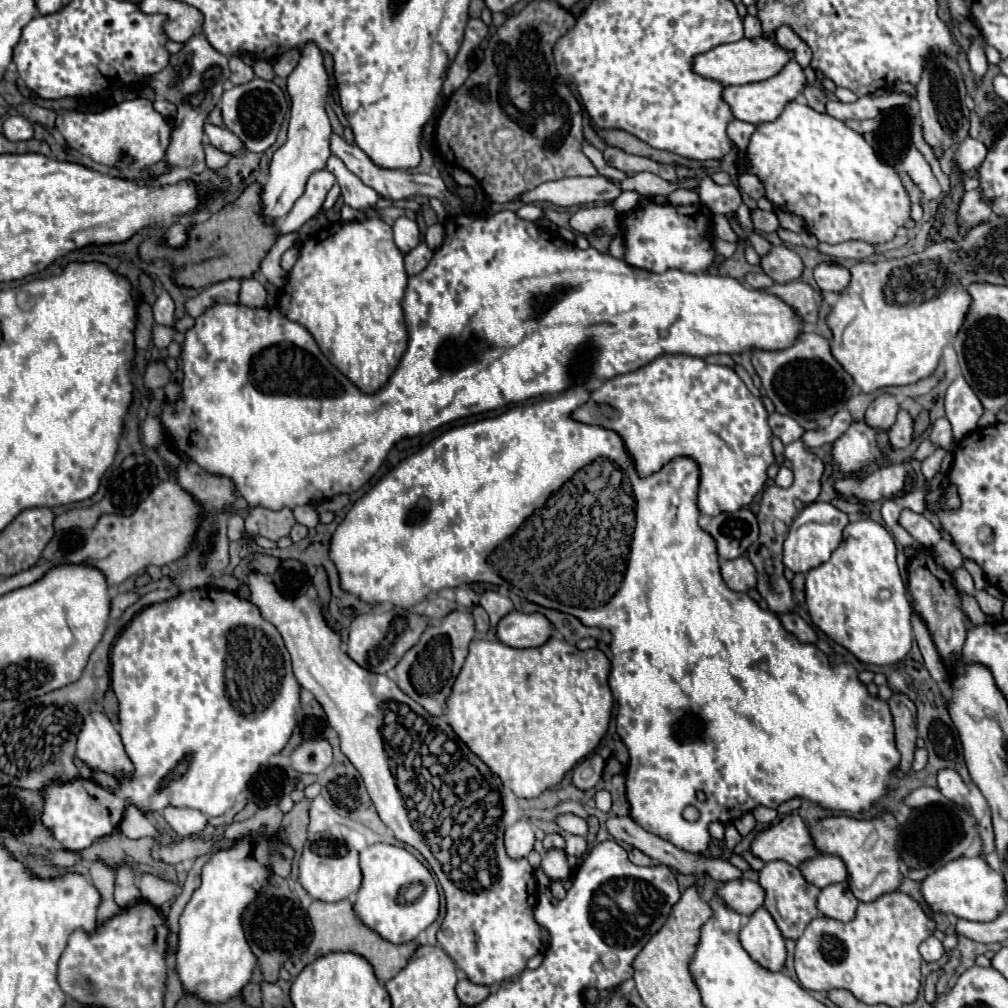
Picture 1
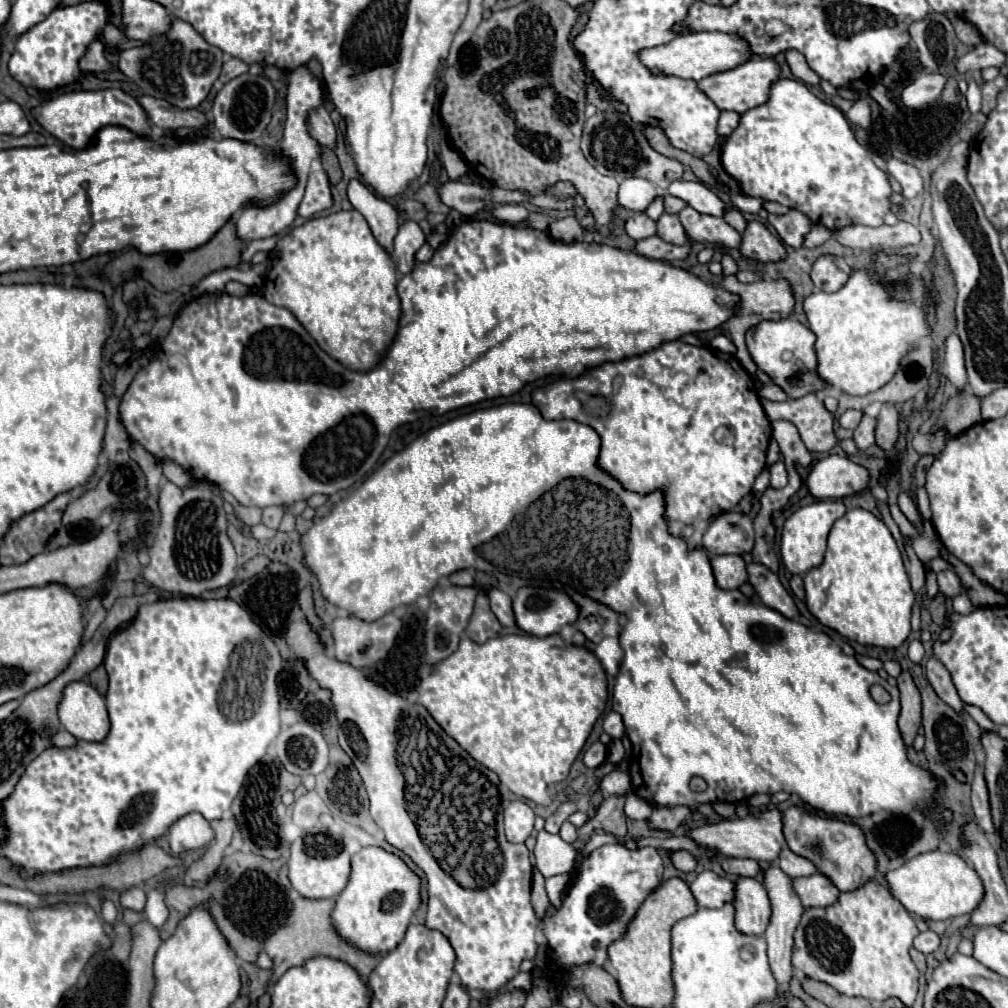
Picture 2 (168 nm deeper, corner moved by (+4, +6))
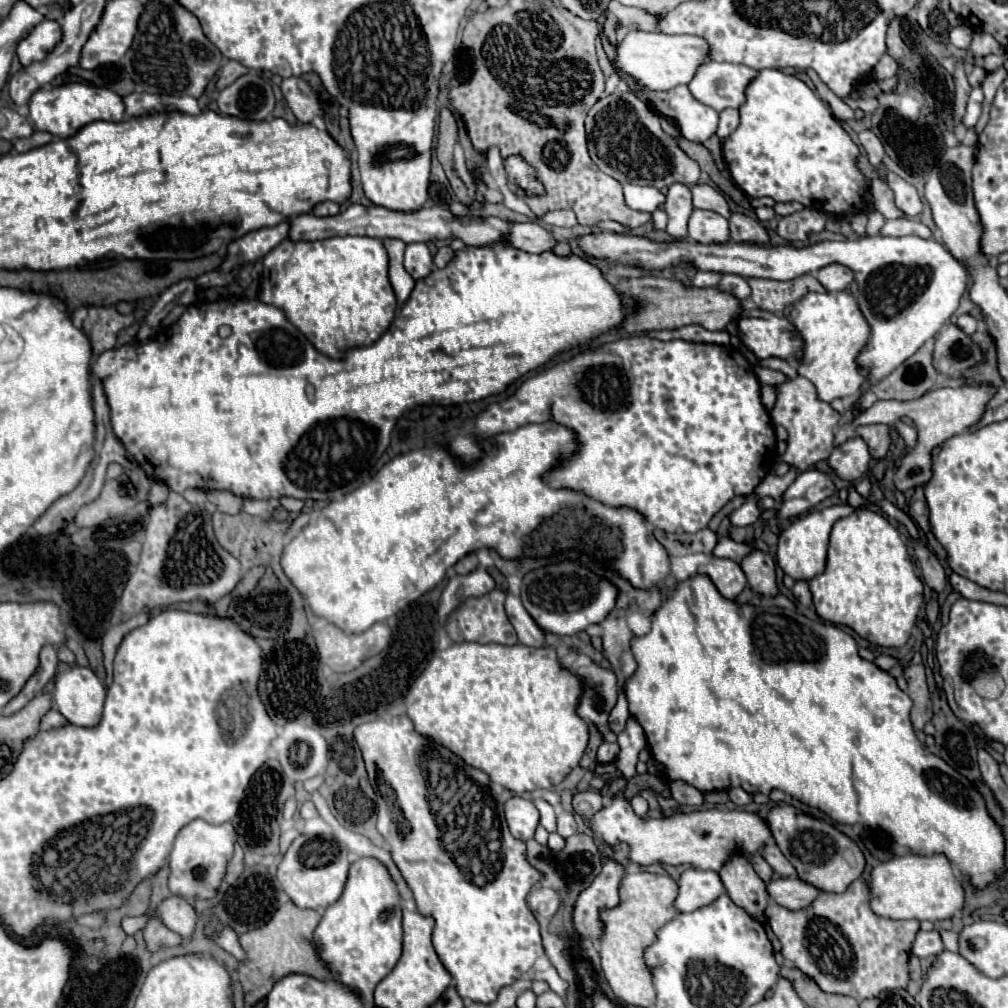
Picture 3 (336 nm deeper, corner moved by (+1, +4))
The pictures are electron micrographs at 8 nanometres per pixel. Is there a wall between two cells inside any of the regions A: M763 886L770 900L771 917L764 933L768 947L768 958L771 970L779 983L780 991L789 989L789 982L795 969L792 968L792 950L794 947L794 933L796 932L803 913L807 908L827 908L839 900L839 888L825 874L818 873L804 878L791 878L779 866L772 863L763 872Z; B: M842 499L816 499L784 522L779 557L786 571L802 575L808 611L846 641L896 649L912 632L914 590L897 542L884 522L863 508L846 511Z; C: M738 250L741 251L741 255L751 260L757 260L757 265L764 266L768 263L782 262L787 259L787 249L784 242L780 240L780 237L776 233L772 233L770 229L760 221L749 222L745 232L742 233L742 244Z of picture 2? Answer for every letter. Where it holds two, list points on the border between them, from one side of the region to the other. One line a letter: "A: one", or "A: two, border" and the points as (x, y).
A: two, border (793, 879), (792, 888), (805, 909)
B: two, border (846, 512), (832, 524), (828, 532), (822, 561), (802, 575)
C: one

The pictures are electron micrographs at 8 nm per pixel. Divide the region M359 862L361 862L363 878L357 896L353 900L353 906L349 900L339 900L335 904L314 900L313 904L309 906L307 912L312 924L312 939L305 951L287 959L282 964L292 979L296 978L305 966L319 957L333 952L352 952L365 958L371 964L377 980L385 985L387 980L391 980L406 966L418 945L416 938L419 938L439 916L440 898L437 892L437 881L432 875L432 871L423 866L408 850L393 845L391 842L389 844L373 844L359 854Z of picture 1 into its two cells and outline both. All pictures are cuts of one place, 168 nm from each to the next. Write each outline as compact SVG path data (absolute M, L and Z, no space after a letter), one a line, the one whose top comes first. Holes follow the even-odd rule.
M373 844L359 854L361 873L363 875L361 887L353 900L353 911L362 924L374 930L380 938L392 944L406 944L416 941L439 916L440 898L436 879L432 871L423 866L413 854L405 848L389 844Z
M314 900L307 912L312 924L312 939L305 951L298 956L287 959L282 964L282 967L285 967L292 979L296 978L305 966L319 957L333 952L352 952L365 958L371 964L377 980L385 985L387 980L391 980L406 966L407 961L411 958L418 945L418 941L411 941L406 944L392 944L387 940L383 940L374 930L370 930L368 926L361 923L361 920L355 915L349 900L339 900L335 904Z

